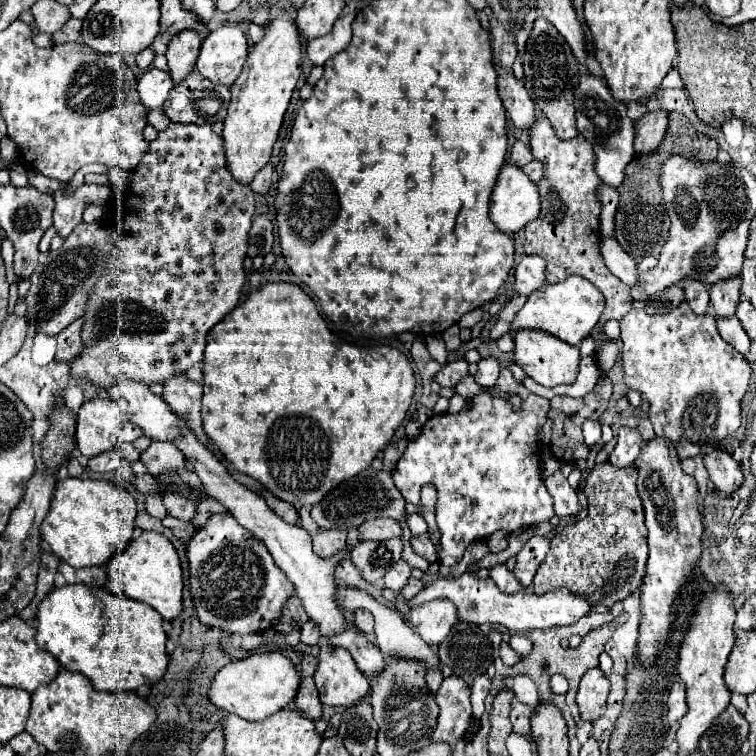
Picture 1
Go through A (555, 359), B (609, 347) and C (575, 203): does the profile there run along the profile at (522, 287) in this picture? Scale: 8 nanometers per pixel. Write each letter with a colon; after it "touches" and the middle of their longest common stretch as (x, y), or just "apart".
A: apart
B: apart
C: touches (542, 259)

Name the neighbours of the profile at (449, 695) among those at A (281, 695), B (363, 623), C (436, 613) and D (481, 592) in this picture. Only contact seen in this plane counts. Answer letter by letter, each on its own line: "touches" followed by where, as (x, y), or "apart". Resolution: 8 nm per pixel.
A: apart
B: apart
C: apart
D: apart

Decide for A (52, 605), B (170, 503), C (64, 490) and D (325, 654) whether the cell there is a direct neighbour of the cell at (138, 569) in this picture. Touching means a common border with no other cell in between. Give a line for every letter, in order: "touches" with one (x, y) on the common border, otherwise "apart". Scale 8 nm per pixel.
A: touches (135, 599)
B: apart
C: touches (118, 552)
D: apart

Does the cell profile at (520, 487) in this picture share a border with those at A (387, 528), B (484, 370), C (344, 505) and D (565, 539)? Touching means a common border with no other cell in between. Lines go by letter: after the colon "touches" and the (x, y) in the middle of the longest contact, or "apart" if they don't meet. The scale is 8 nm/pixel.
A: apart
B: touches (496, 380)
C: touches (397, 487)
D: apart

